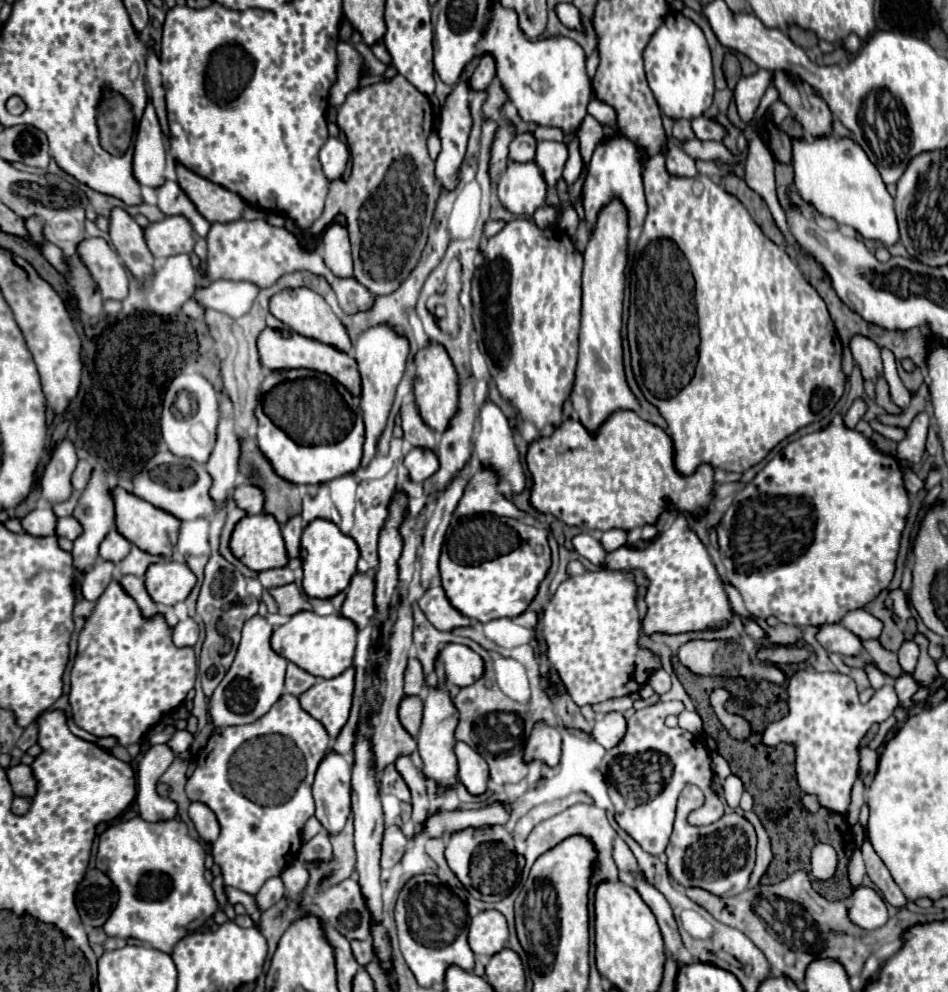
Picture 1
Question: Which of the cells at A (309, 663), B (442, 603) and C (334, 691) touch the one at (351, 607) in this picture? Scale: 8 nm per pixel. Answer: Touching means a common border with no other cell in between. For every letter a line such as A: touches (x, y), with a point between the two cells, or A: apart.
A: touches (348, 620)
B: apart
C: apart

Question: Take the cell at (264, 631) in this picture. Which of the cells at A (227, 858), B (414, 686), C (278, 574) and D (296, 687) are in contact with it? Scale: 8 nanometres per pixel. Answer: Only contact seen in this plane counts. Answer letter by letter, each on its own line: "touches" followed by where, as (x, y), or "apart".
A: touches (256, 719)
B: apart
C: apart
D: touches (284, 677)

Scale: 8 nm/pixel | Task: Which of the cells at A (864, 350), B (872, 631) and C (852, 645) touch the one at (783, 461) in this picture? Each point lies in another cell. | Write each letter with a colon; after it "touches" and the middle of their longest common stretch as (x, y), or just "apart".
A: apart
B: touches (850, 612)
C: touches (829, 623)

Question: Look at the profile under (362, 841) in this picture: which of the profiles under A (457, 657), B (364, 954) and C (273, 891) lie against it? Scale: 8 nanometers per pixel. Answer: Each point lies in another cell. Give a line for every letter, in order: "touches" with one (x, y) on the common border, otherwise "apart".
A: apart
B: touches (372, 949)
C: apart

